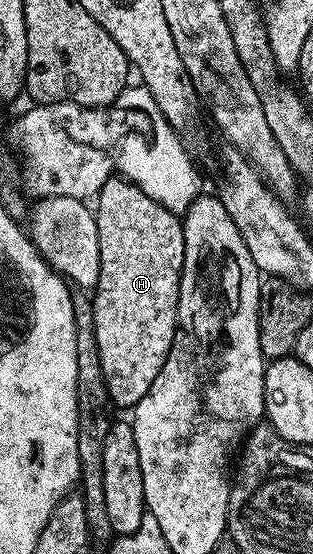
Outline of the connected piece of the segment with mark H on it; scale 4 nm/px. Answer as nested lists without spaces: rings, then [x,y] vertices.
[[[121,175],[108,178],[102,190],[98,192],[94,218],[96,219],[96,231],[100,235],[100,279],[92,293],[96,347],[100,347],[100,367],[104,375],[104,383],[108,387],[110,400],[119,410],[130,411],[140,403],[140,399],[144,399],[144,395],[148,395],[156,375],[160,375],[166,358],[170,355],[170,348],[174,342],[174,331],[178,328],[178,292],[180,291],[180,279],[184,267],[184,231],[179,214],[168,211],[160,203],[156,203],[156,199],[144,195],[144,191],[140,191],[138,185],[126,180]]]

